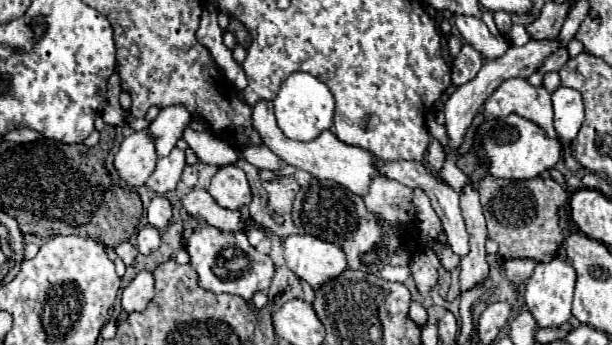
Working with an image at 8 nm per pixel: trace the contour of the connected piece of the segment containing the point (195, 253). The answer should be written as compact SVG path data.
M202 227L190 235L184 243L190 255L190 265L200 277L200 287L212 293L230 293L246 301L252 299L256 291L268 291L270 279L274 275L274 263L268 255L258 253L246 239L244 233L226 233L216 227Z

